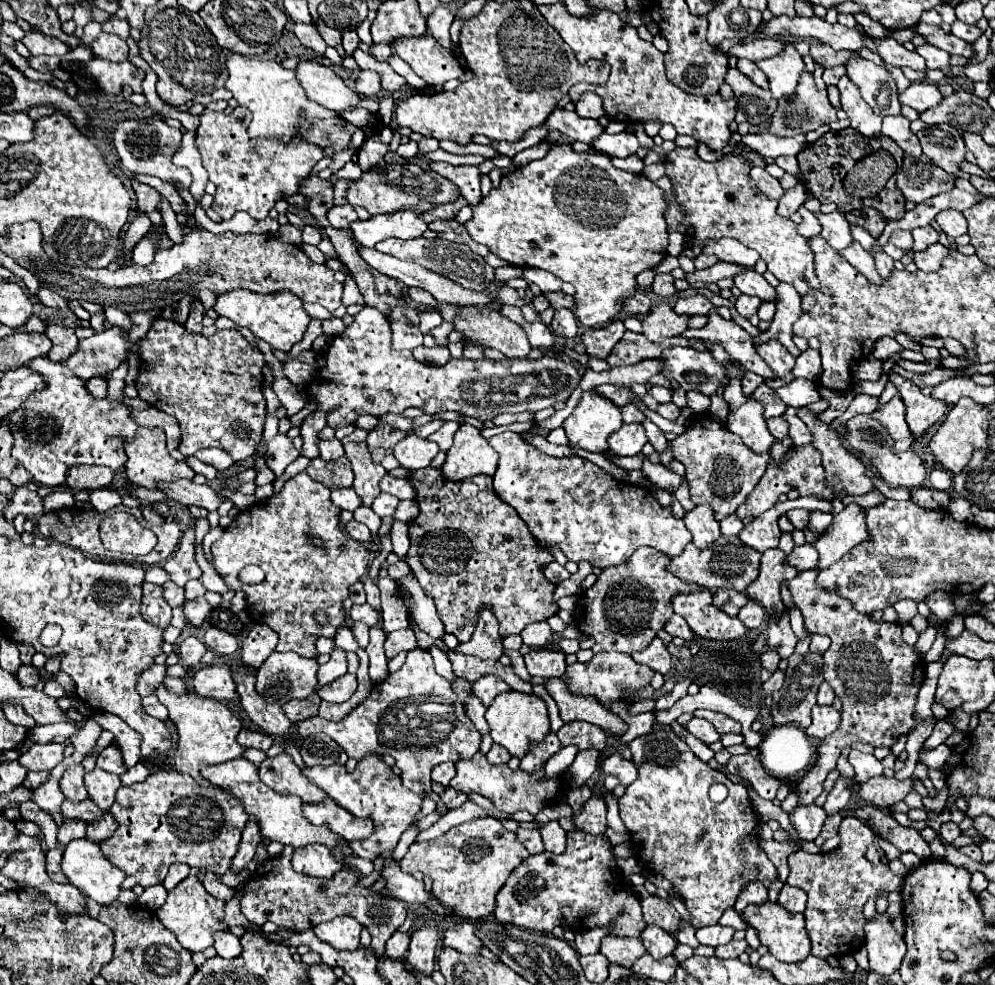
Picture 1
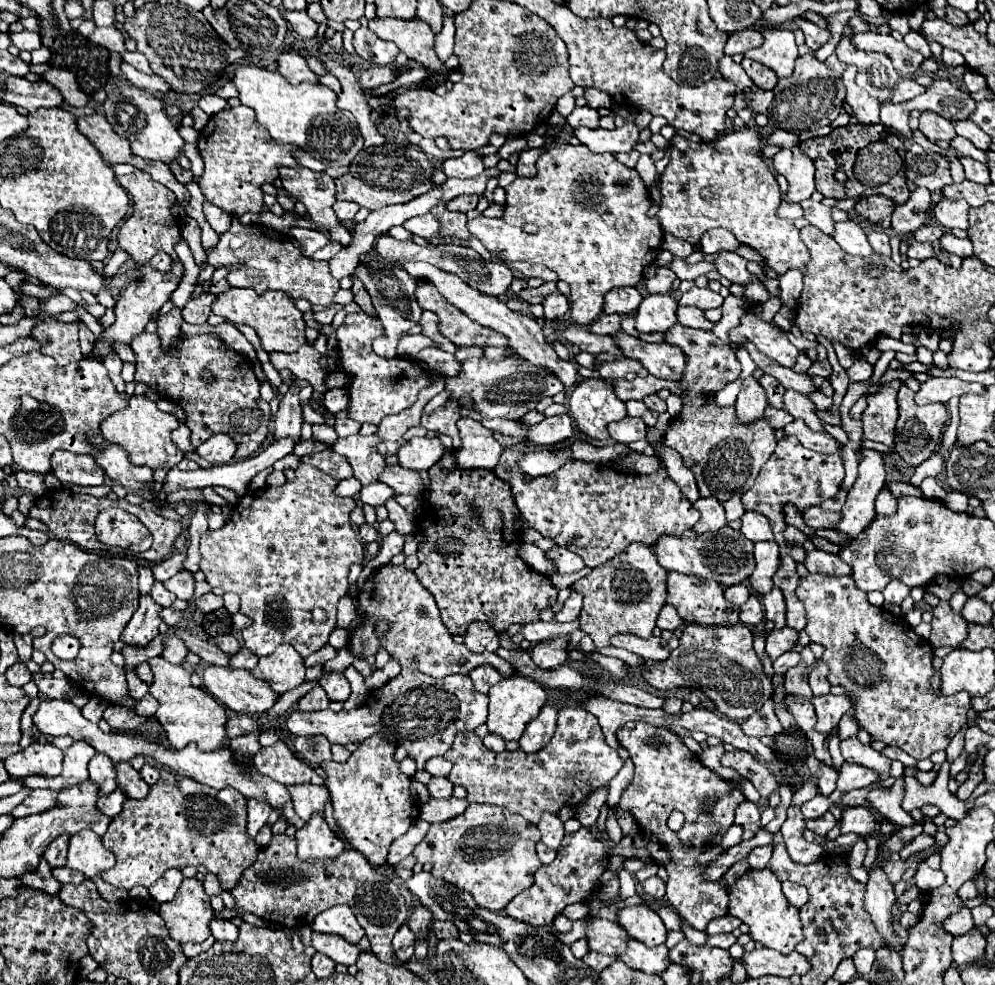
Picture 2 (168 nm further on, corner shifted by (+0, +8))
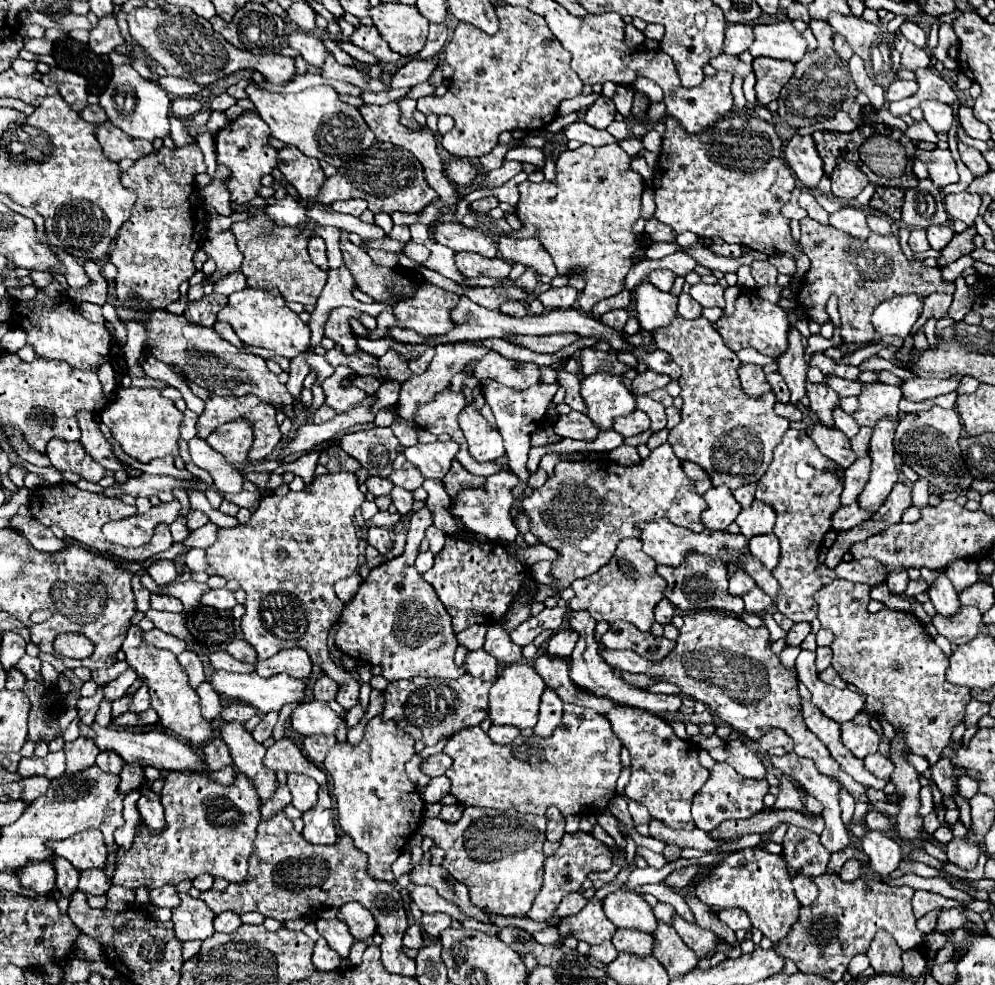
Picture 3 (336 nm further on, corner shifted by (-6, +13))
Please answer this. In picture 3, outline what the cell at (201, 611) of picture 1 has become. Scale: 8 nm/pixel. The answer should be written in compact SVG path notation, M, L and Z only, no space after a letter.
M220 588L220 590L208 590L202 594L202 604L218 608L218 610L230 610L236 606L236 598L228 588Z

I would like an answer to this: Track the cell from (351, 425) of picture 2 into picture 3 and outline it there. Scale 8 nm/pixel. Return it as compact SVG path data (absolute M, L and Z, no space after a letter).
M338 366L336 372L322 384L322 390L326 394L326 404L334 408L338 414L348 412L366 398L366 392L350 382L352 376L354 376L352 368Z

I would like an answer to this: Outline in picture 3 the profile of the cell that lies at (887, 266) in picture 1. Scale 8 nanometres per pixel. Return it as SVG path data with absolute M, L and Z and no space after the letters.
M874 214L868 216L868 226L870 226L870 230L874 234L892 234L890 222L886 218L882 218L882 216L874 216Z

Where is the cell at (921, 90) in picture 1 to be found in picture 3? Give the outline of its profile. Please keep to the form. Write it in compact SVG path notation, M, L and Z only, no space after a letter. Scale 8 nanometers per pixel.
M896 80L888 86L888 92L886 92L886 98L890 102L894 100L902 100L902 98L908 98L912 96L914 92L918 90L918 84L914 80Z

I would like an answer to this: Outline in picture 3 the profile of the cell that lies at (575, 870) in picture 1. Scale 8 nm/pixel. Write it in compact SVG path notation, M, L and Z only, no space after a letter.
M574 832L574 834L564 834L564 838L560 840L560 848L546 858L546 872L544 872L544 886L538 892L532 908L528 910L528 918L536 920L536 922L544 922L548 918L552 918L552 914L556 912L560 900L570 894L570 892L578 892L582 888L582 882L586 880L586 876L590 872L600 872L600 870L608 870L614 862L614 854L612 850L602 844L600 840L596 840L592 834L588 832Z

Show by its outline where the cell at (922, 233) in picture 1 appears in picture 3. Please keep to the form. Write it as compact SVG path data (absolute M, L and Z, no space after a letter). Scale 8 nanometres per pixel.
M942 224L942 226L930 226L928 230L928 240L930 240L930 246L934 250L942 250L954 236L954 230L948 226L948 224Z

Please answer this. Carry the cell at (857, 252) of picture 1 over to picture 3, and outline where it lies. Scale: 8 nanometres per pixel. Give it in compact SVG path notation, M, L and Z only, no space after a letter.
M844 206L836 214L830 214L830 226L838 228L854 238L860 238L860 240L866 240L870 236L870 228L866 224L866 214L852 206Z

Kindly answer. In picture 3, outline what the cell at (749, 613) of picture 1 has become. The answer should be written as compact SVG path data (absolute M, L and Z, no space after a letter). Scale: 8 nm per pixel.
M754 586L750 592L746 592L746 596L744 596L742 600L744 600L744 604L746 604L746 612L748 612L748 614L758 614L758 616L762 616L762 614L772 606L770 596L766 596L766 592L762 592L758 586Z

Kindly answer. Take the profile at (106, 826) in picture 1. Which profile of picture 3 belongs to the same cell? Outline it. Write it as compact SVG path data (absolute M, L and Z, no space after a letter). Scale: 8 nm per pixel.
M124 764L122 772L120 772L120 786L118 786L118 792L122 796L130 794L132 790L136 790L144 780L144 774L142 774L142 766L140 764Z

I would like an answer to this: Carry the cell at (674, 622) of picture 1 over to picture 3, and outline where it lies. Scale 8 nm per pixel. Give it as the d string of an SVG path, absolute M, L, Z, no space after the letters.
M662 598L662 600L658 602L658 608L654 610L656 622L660 622L660 624L670 624L674 614L676 614L676 610L674 610L674 606L672 606L672 602L670 602L668 598Z

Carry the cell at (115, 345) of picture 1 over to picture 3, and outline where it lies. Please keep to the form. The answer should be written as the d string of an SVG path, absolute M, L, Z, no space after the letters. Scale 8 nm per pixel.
M182 146L152 152L120 174L122 186L138 196L110 254L110 262L118 268L116 294L122 302L130 302L134 298L140 300L144 308L156 310L166 308L180 298L178 288L196 272L192 256L206 234L206 212L194 184L194 176L205 172L202 150L198 146Z

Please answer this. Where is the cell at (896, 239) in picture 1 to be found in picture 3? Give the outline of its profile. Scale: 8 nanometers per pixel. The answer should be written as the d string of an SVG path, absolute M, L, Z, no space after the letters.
M930 178L920 180L912 190L906 190L902 206L902 222L906 228L928 228L932 224L944 224L948 212L944 208L944 198Z

